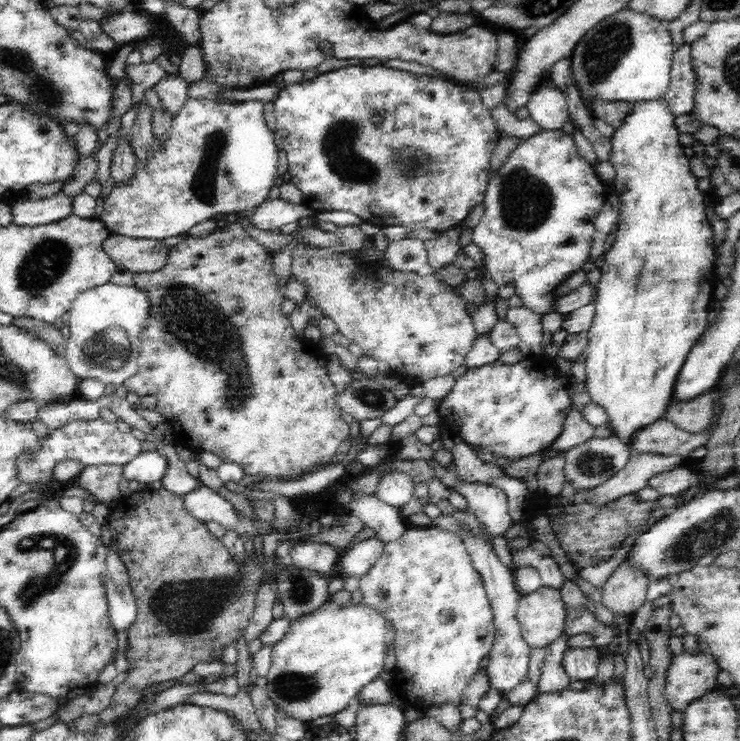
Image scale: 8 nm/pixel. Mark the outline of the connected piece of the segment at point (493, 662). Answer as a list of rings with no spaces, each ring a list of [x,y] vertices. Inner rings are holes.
[[[462,528],[460,538],[464,541],[465,547],[472,557],[474,568],[482,577],[484,588],[493,610],[495,639],[489,652],[489,664],[485,668],[490,688],[499,688],[502,691],[502,696],[506,697],[512,688],[516,688],[520,682],[524,682],[526,678],[529,678],[528,658],[530,658],[532,647],[523,638],[518,619],[516,618],[519,600],[523,594],[517,590],[513,575],[514,568],[508,568],[504,565],[494,553],[493,547],[488,546],[486,541],[475,530]]]

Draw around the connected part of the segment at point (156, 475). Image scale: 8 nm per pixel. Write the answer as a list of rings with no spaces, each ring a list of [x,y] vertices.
[[[159,450],[142,451],[128,464],[123,465],[122,476],[136,482],[145,482],[147,485],[156,480],[161,480],[167,471],[168,463]]]

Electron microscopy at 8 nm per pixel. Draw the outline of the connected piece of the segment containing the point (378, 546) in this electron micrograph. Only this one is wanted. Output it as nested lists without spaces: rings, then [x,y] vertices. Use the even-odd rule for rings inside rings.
[[[376,536],[352,544],[339,557],[335,566],[337,574],[343,578],[363,577],[384,552],[384,546],[385,542]]]

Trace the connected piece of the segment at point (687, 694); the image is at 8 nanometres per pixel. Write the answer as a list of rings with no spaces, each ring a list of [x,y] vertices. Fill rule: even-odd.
[[[686,651],[674,655],[666,669],[666,698],[670,707],[684,712],[690,702],[705,696],[718,687],[720,667],[714,655]]]

